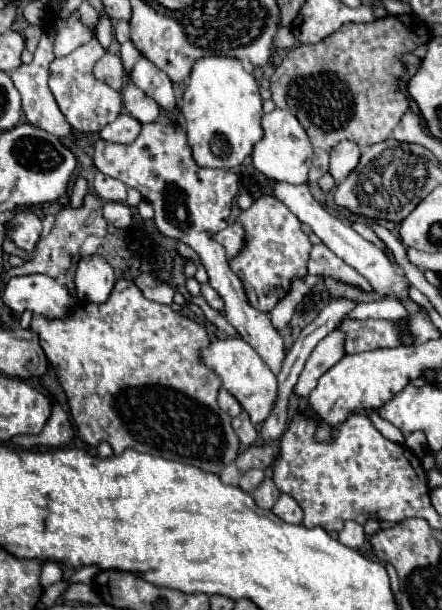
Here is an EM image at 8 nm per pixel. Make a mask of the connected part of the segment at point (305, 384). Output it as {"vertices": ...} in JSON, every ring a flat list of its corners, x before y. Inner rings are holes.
{"vertices":[[339,325,317,343,317,347,313,349,313,353,309,355,303,373,299,375,299,381,295,385,295,393,297,395,309,395,319,377,331,369,337,361,341,361,341,357,345,357,345,333,339,331]]}

